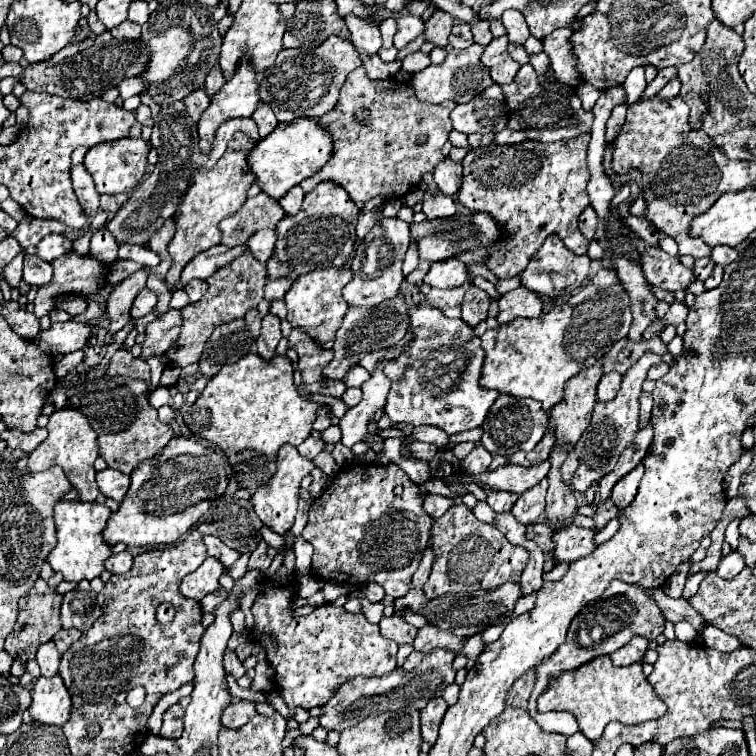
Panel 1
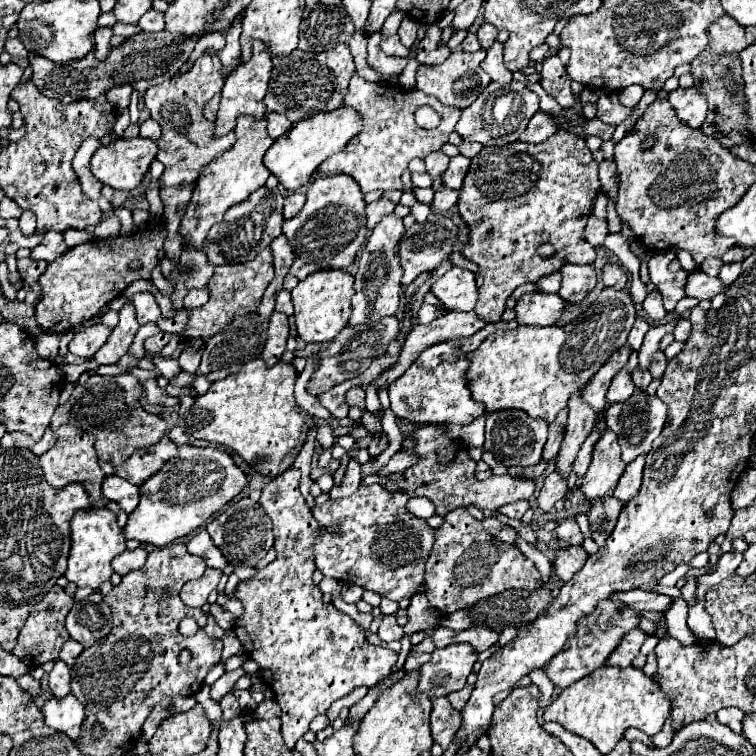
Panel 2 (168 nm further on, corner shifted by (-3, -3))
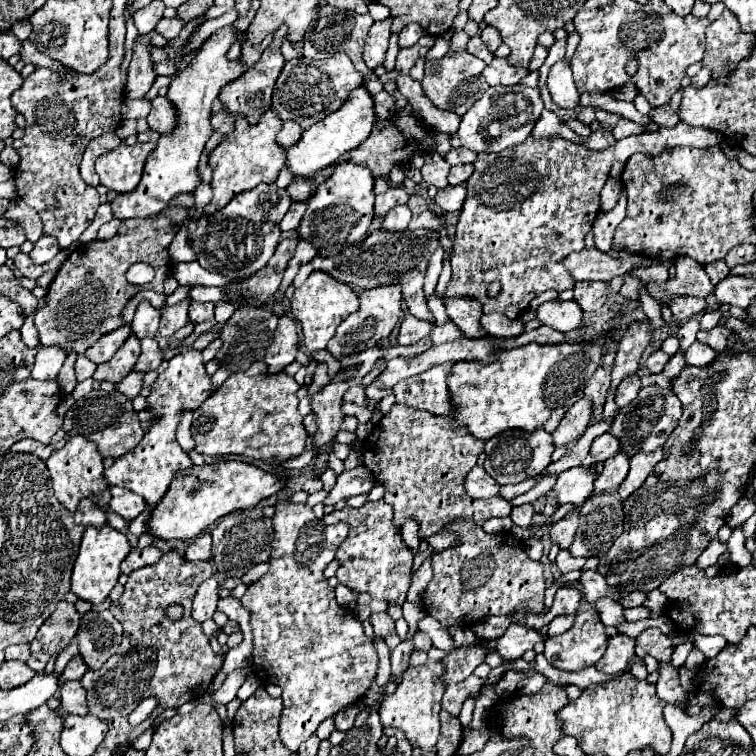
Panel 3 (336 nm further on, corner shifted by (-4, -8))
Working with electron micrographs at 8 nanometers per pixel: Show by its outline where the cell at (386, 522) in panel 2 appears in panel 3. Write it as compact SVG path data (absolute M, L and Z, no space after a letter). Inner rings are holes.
M365 502L361 508L345 506L343 510L335 510L321 518L323 524L349 524L349 536L339 546L335 560L339 560L339 570L335 576L341 584L355 592L369 592L375 600L387 600L389 604L403 604L407 590L411 586L413 576L413 556L415 552L403 542L401 530L393 528L393 508L379 502ZM395 588L395 592L389 592Z

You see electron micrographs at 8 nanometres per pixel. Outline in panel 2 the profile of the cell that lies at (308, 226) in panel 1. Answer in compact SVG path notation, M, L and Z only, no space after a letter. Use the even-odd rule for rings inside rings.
M346 173L320 175L312 181L306 193L304 209L284 221L284 235L292 243L294 251L302 259L318 259L328 269L346 269L354 263L356 253L360 251L366 239L366 203L360 191L360 185L354 183Z

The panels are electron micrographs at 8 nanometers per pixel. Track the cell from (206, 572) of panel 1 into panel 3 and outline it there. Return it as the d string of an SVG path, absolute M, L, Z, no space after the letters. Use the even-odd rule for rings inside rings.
M211 576L209 580L201 582L201 586L197 588L197 594L193 598L193 612L191 612L193 618L205 622L217 610L217 602L219 602L219 580Z

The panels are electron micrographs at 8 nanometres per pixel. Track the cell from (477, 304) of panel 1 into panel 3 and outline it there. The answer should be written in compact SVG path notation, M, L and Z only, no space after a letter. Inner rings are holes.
M685 122L675 124L673 128L657 128L653 132L643 132L637 136L627 136L617 140L615 146L607 150L587 150L581 144L563 140L559 136L547 136L535 140L529 136L523 144L513 148L505 148L505 152L477 156L473 162L475 172L467 180L467 198L459 214L457 234L453 240L451 252L452 276L444 298L473 296L483 304L483 312L501 312L507 318L515 320L523 310L527 310L529 302L545 290L567 290L573 288L575 280L563 268L561 260L577 250L583 250L585 236L589 234L597 214L599 214L599 192L609 176L609 170L615 160L627 160L629 156L643 152L647 156L657 156L665 148L675 146L695 146L707 148L719 144L719 132L687 126ZM491 282L501 282L501 292L497 296L489 296L487 288Z

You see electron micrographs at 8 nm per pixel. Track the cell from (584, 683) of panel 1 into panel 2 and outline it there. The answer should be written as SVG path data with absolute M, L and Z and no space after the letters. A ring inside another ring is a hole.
M600 667L600 671L566 687L558 699L562 699L564 729L588 739L604 755L614 749L628 727L656 735L670 713L670 701L660 691L658 683L646 677L642 669L634 667Z

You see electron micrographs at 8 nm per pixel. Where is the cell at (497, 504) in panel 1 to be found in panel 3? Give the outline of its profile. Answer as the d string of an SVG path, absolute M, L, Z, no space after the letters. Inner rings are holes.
M521 504L521 506L515 506L511 510L511 520L513 520L515 526L529 528L531 526L531 518L533 518L533 506L531 504Z

